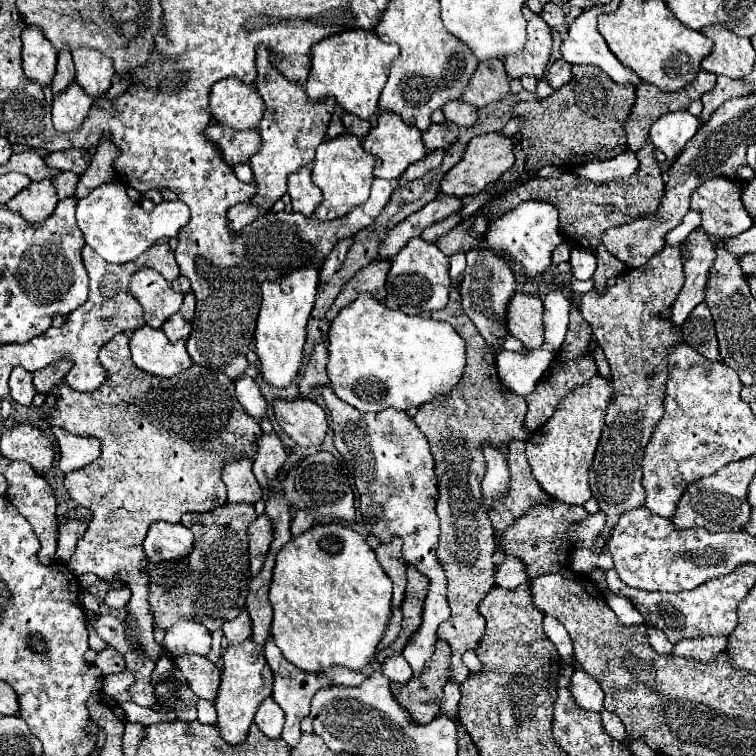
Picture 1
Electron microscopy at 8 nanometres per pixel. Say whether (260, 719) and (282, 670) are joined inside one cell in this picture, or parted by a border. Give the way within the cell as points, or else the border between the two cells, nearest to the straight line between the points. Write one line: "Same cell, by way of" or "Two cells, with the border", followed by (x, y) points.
Two cells, with the border (272, 697), (278, 703), (278, 706), (281, 707), (281, 709), (284, 711), (285, 722), (284, 727), (282, 728), (281, 738)

